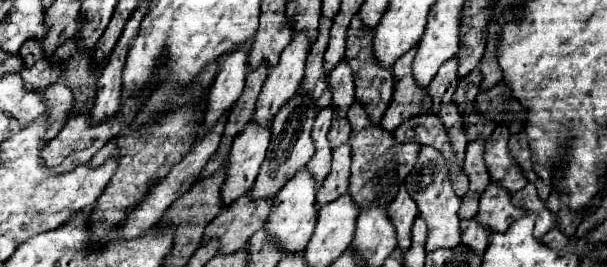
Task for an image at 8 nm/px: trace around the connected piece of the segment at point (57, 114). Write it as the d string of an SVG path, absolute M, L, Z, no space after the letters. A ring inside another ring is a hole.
M54 84L44 90L44 98L48 102L48 114L50 122L64 122L72 110L74 104L74 94L66 84Z

